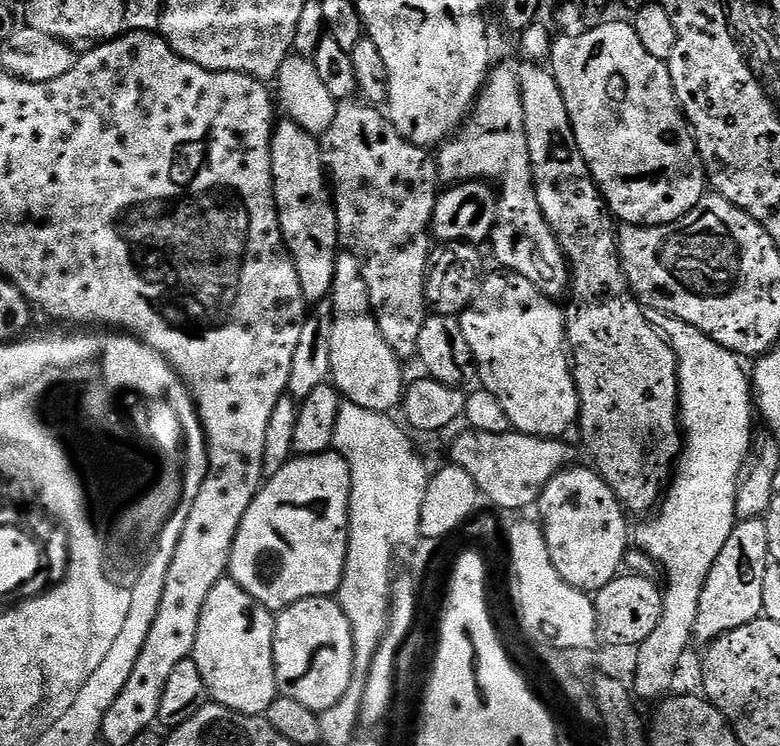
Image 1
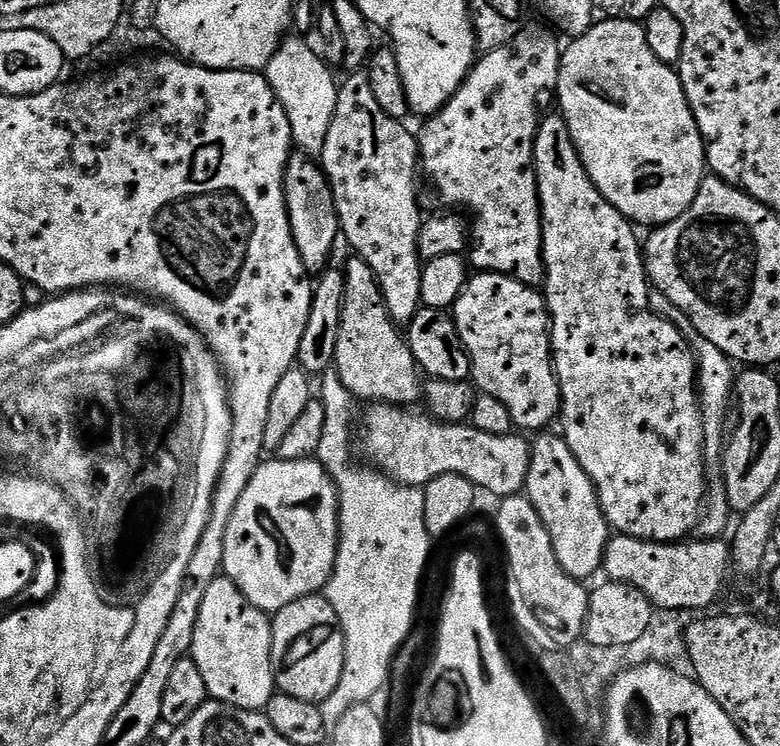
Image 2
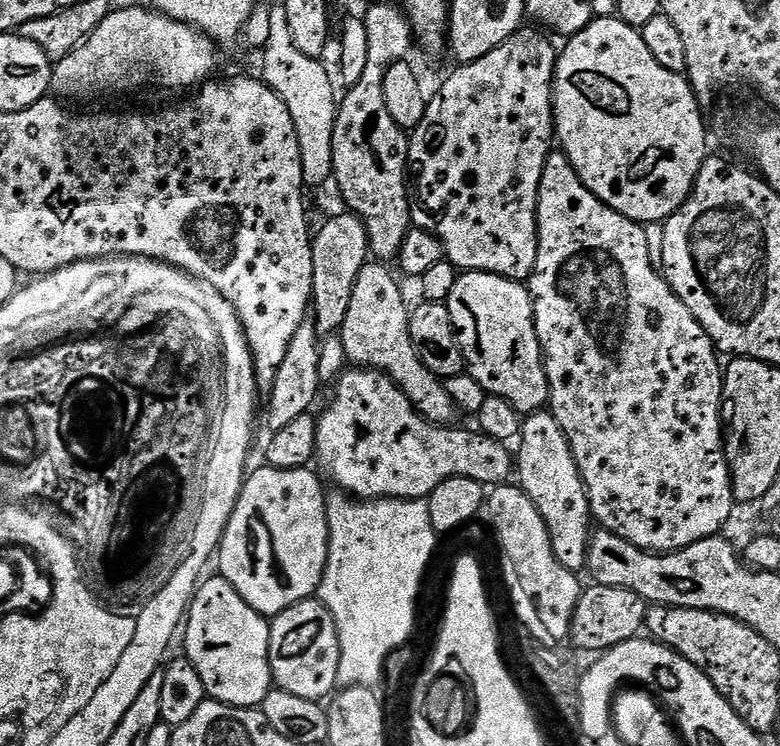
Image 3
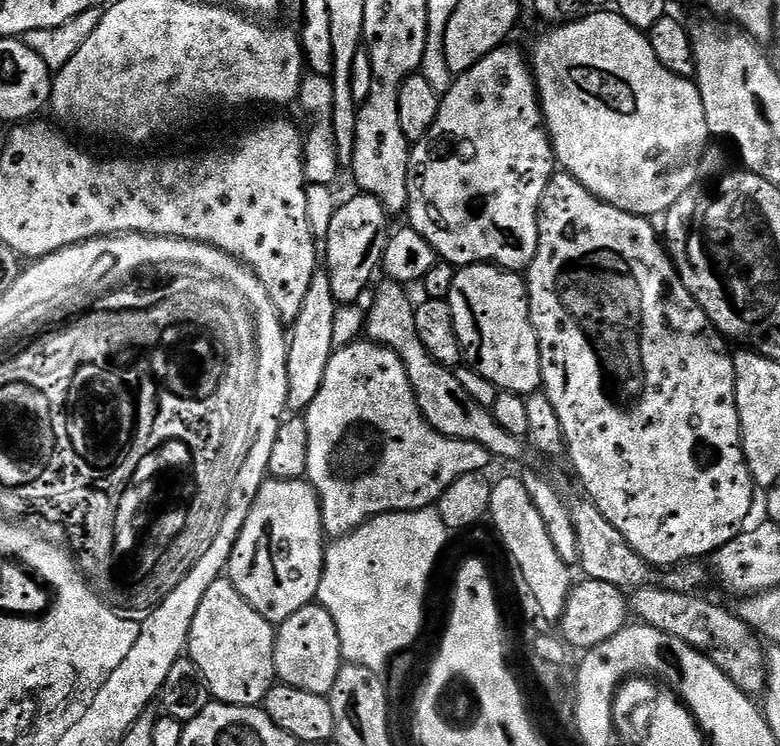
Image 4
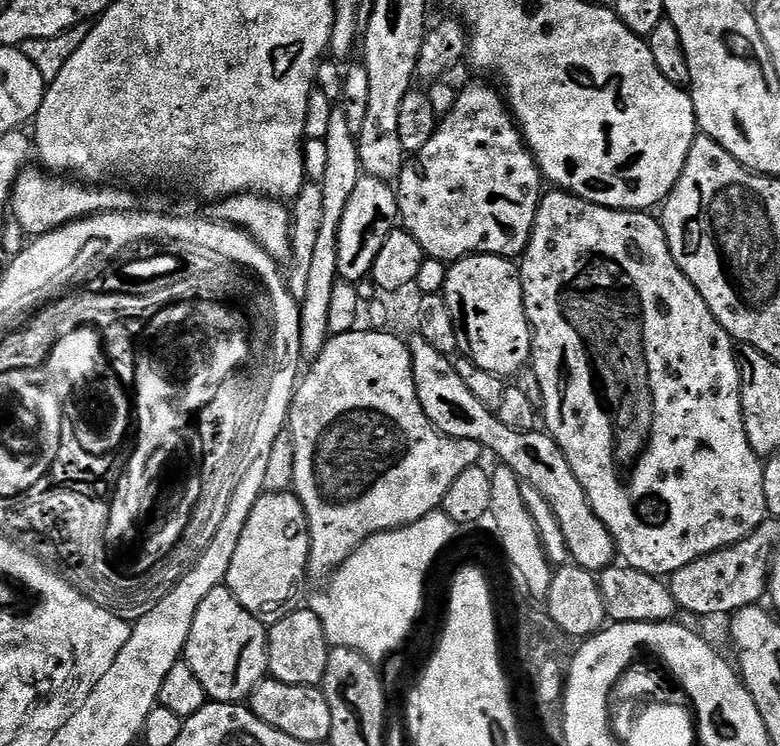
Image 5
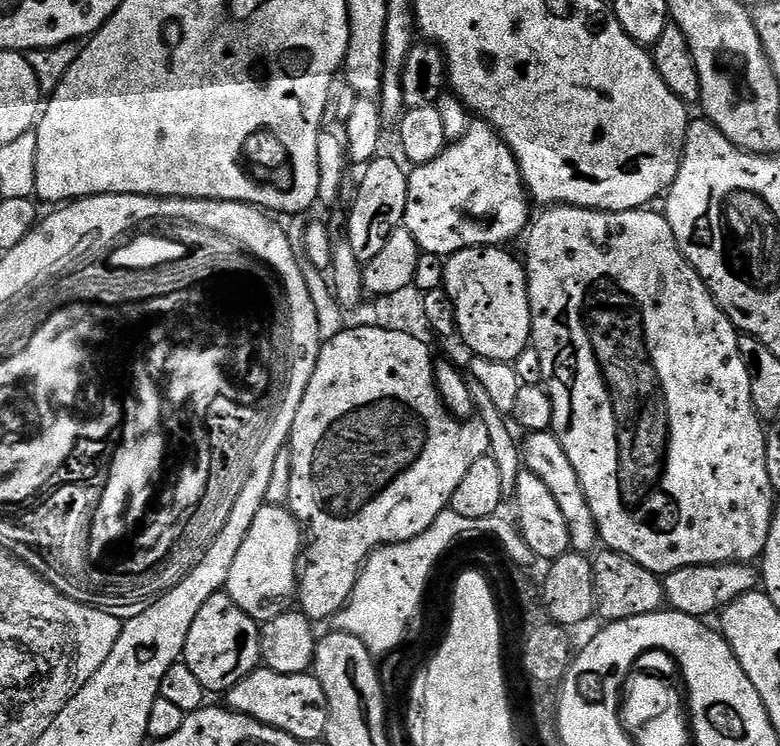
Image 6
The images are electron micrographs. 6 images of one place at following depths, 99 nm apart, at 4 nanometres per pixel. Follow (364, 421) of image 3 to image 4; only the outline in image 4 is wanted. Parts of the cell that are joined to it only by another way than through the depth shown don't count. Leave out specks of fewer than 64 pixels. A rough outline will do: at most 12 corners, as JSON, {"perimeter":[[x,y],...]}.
{"perimeter":[[333,351],[303,413],[329,537],[435,505],[488,451],[435,432],[406,368]]}

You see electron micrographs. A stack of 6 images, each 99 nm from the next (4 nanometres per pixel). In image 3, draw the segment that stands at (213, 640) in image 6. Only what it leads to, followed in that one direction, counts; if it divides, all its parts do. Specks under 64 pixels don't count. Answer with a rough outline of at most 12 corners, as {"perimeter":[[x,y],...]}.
{"perimeter":[[219,574],[182,628],[205,693],[235,708],[272,691],[269,621]]}

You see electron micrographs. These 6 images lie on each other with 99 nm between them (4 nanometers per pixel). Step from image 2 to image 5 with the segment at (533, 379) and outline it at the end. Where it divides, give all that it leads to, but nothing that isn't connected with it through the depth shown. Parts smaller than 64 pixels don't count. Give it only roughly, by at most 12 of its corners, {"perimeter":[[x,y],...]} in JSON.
{"perimeter":[[473,254],[442,295],[458,349],[501,378],[529,367],[520,269]]}

